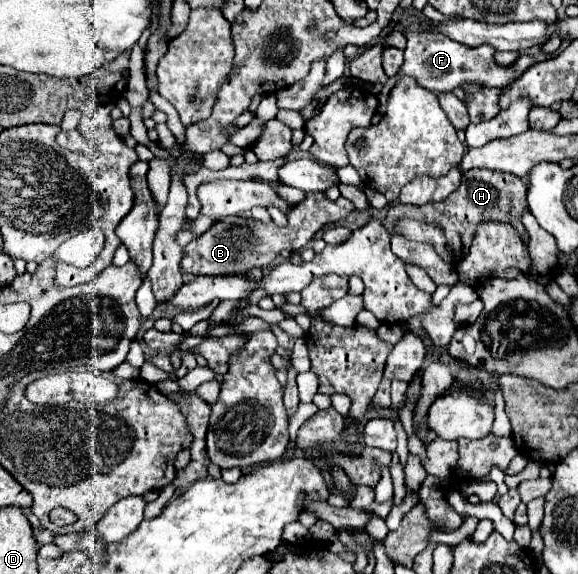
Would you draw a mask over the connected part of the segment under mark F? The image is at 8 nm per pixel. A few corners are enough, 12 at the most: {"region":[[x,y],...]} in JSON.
{"region":[[428,34],[406,36],[400,74],[430,92],[506,88],[530,64],[502,66],[488,44],[470,48]]}

